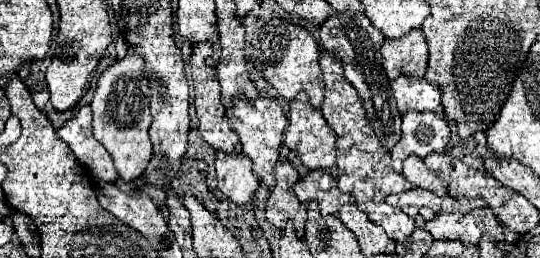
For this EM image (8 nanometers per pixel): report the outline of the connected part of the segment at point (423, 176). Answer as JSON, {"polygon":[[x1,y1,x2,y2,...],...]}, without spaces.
{"polygon":[[408,156,404,160,404,170,402,170,404,178,412,182,414,188,426,188,436,192,438,196,444,196,448,192,448,186,444,184,444,180,440,180,440,176,436,176,436,172,428,170,426,164,418,158,418,156]]}

